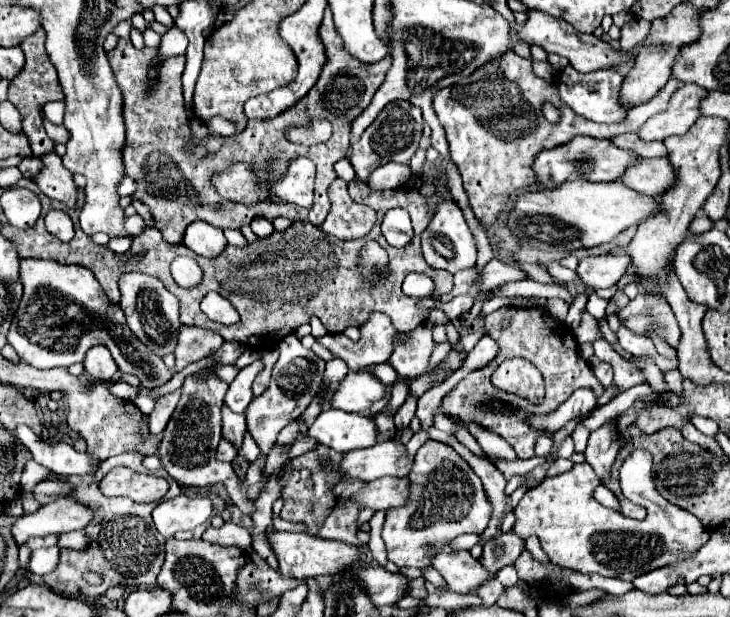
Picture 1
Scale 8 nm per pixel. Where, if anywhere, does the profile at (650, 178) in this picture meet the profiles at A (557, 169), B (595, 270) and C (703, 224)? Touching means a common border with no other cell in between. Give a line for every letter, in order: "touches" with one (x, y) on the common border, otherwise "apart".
A: touches (627, 167)
B: apart
C: apart

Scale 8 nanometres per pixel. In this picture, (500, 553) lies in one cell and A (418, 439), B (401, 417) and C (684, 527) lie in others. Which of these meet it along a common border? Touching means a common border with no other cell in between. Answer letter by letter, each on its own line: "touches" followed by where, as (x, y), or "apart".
A: apart
B: apart
C: touches (517, 535)

